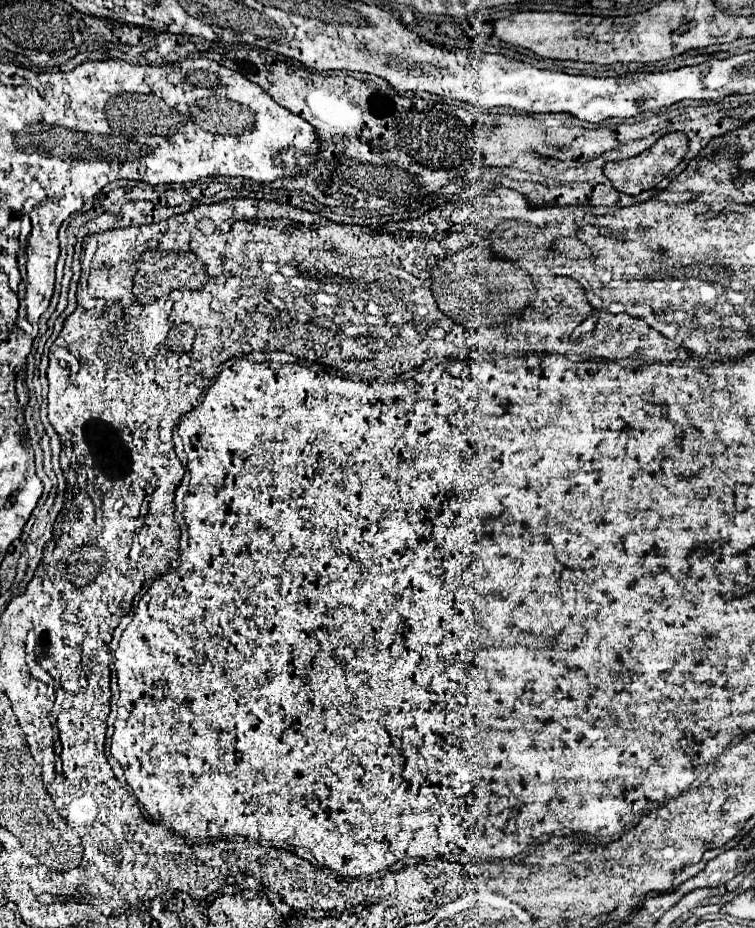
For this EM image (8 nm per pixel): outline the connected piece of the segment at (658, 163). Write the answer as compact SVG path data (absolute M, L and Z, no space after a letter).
M670 132L670 134L664 134L652 150L644 152L644 154L638 154L634 158L628 158L628 160L620 160L620 162L606 162L602 172L604 176L612 182L612 186L618 190L618 192L624 192L624 194L630 194L630 196L636 196L644 190L650 190L650 188L656 188L666 176L670 170L674 170L686 156L688 152L688 138L682 134L682 132Z

